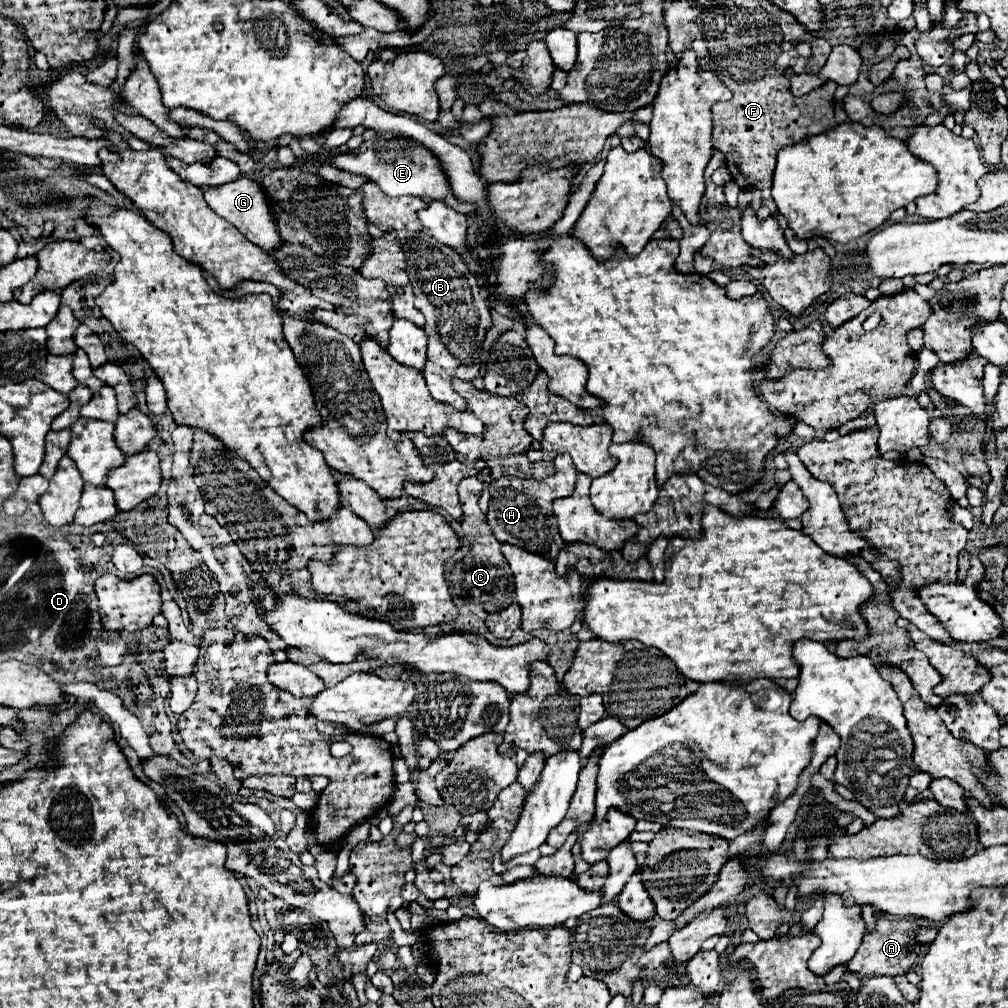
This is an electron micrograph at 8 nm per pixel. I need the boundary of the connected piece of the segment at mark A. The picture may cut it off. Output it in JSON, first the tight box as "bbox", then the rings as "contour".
{"bbox":[848,916,924,978],"contour":[[[878,916],[876,924],[878,928],[874,932],[866,932],[866,940],[862,940],[862,948],[858,948],[854,960],[850,960],[848,970],[858,974],[860,978],[906,974],[924,952],[924,946],[912,940],[920,928],[916,926],[916,922],[896,920],[896,918],[886,918],[886,916]]]}

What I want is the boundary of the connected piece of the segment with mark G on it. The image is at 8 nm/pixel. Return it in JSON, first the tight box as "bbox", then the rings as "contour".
{"bbox":[204,176,282,252],"contour":[[[242,176],[234,182],[228,182],[228,184],[222,184],[222,186],[208,186],[204,188],[204,196],[206,196],[206,202],[208,206],[222,218],[226,218],[230,224],[234,224],[246,238],[250,238],[252,244],[264,248],[266,252],[270,250],[278,250],[282,246],[282,236],[278,232],[278,226],[276,226],[276,220],[274,220],[274,214],[270,210],[270,204],[266,200],[266,194],[264,190],[260,188],[258,182]]]}

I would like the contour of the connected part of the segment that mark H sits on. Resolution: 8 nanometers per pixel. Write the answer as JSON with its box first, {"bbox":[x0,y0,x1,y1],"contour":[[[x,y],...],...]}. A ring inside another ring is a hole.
{"bbox":[488,454,578,562],"contour":[[[558,454],[556,460],[556,474],[544,480],[522,480],[514,476],[504,476],[490,484],[490,508],[488,508],[488,524],[494,536],[506,544],[514,544],[534,554],[552,554],[546,556],[548,560],[556,562],[560,550],[564,548],[564,540],[558,534],[558,524],[554,518],[552,502],[556,498],[566,498],[574,492],[574,484],[578,478],[578,470],[574,462],[566,454]]]}

